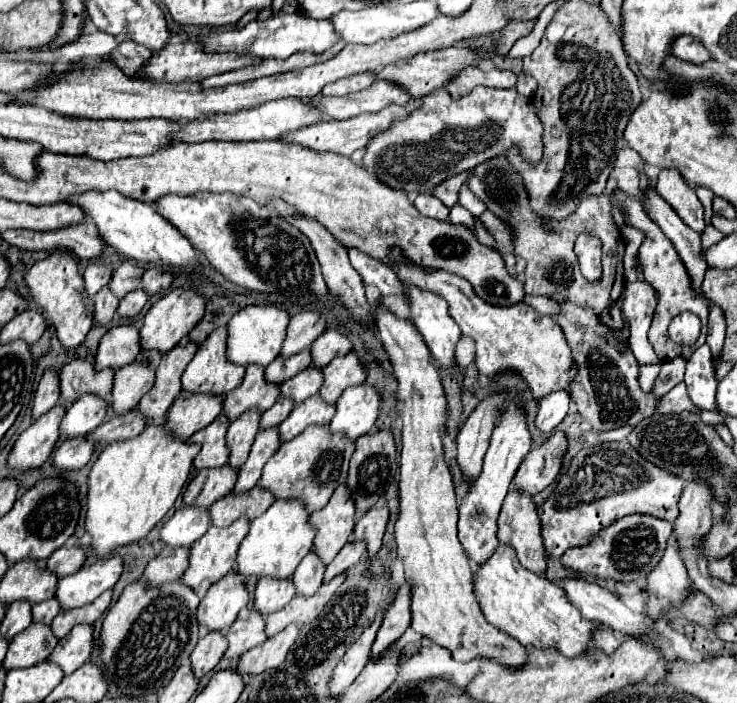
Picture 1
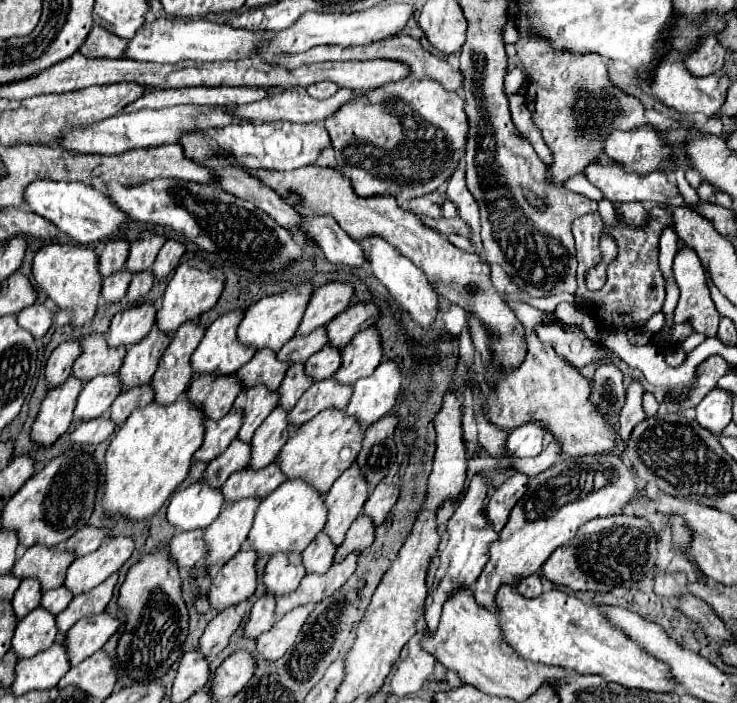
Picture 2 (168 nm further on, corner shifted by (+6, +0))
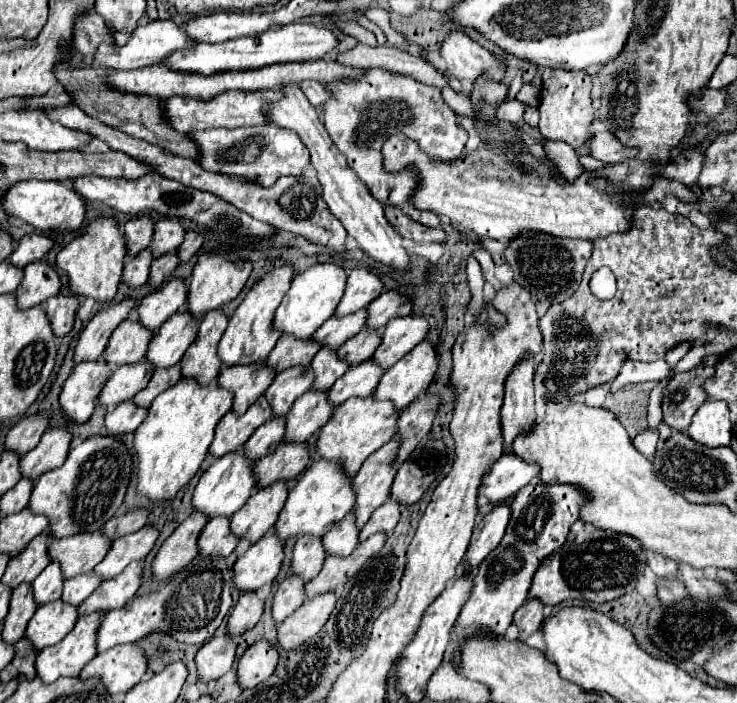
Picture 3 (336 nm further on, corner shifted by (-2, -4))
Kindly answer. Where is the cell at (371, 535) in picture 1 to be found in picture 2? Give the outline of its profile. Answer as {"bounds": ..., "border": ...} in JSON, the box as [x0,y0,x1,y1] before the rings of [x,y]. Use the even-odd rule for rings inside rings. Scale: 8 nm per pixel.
{"bounds":[363,481,399,525],"border":[[[381,481],[375,487],[375,491],[371,493],[371,497],[367,499],[363,511],[367,515],[371,515],[373,521],[379,525],[387,517],[387,513],[391,511],[391,507],[397,503],[397,499],[399,499],[399,489],[393,483]]]}

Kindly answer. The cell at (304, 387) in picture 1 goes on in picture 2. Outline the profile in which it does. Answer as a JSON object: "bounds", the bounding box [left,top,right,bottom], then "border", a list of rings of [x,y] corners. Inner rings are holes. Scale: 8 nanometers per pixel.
{"bounds":[305,345,341,381],"border":[[[325,345],[319,353],[311,355],[305,363],[305,371],[307,375],[313,377],[313,381],[321,381],[323,377],[329,379],[341,363],[341,347],[333,347],[333,345]]]}

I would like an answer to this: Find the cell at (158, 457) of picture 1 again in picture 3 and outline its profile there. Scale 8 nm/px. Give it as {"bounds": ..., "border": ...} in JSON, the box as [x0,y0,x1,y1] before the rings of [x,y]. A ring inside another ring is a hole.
{"bounds":[133,379,233,503],"border":[[[183,379],[155,397],[147,417],[135,429],[133,437],[133,451],[139,459],[135,487],[137,495],[159,503],[173,499],[177,491],[193,479],[209,451],[215,425],[231,409],[231,399],[233,397],[225,389],[219,389],[217,385],[199,387],[191,379]]]}

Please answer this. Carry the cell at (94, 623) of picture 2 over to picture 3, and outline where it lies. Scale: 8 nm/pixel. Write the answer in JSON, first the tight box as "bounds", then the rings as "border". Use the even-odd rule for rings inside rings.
{"bounds":[97,555,233,653],"border":[[[197,555],[195,561],[187,565],[187,569],[179,571],[169,583],[161,585],[159,591],[133,597],[121,609],[107,611],[97,629],[97,653],[103,653],[121,643],[135,643],[157,629],[173,633],[177,641],[203,645],[215,635],[233,605],[231,587],[231,569],[223,557]]]}

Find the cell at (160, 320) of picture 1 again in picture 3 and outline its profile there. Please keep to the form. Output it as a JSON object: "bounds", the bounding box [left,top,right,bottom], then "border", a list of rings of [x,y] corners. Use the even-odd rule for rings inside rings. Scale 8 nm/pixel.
{"bounds":[187,255,251,319],"border":[[[201,255],[197,259],[197,265],[193,267],[189,287],[187,287],[187,313],[195,319],[201,319],[207,311],[213,311],[223,307],[225,303],[231,303],[241,293],[249,273],[251,273],[251,263],[243,263],[243,267],[237,267],[227,259]]]}

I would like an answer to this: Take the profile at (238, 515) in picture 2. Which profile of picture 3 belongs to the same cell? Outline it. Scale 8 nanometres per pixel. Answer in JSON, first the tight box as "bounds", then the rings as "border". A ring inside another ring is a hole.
{"bounds":[231,481,287,543],"border":[[[279,481],[267,489],[259,489],[231,517],[231,533],[249,543],[257,543],[275,523],[283,501],[287,499],[287,483]]]}

